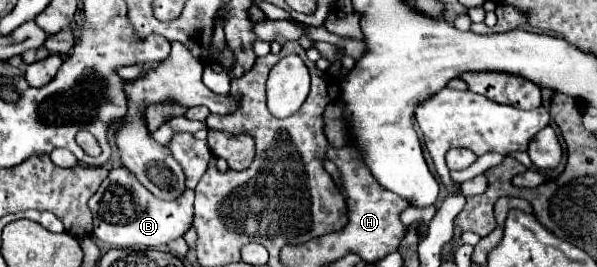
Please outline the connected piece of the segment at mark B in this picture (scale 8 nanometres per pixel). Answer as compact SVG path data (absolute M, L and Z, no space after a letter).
M127 167L111 169L99 191L88 201L93 213L93 235L113 247L165 247L191 227L194 199L193 189L187 189L179 201L157 199Z

